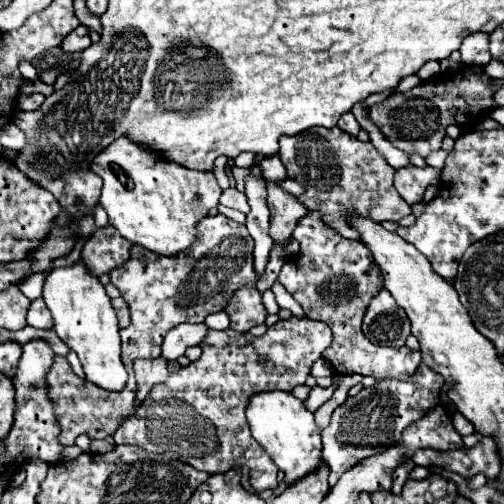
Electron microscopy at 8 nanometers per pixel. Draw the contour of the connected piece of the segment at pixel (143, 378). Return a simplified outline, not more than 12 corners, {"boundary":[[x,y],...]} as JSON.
{"boundary":[[164,357],[136,359],[136,405],[170,371]]}

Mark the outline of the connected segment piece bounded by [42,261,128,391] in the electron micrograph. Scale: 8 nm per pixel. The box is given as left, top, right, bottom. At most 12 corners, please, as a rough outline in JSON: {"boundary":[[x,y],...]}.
{"boundary":[[80,261],[52,269],[42,299],[86,379],[122,391],[120,327]]}

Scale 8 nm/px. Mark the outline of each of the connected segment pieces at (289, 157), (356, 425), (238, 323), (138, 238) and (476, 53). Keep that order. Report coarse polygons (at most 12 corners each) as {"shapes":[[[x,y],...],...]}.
{"shapes":[[[338,127],[282,137],[298,201],[346,239],[350,215],[412,213],[394,169]],[[426,365],[348,397],[322,431],[330,485],[440,403]],[[256,285],[240,287],[224,311],[230,327],[248,333],[268,311]],[[126,137],[92,165],[134,245],[178,257],[218,205],[214,173]],[[472,33],[460,45],[464,65],[484,67],[492,59],[488,37]]]}

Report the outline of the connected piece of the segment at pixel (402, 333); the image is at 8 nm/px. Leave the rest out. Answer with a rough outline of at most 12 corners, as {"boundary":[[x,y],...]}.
{"boundary":[[382,289],[362,331],[376,345],[402,347],[410,321]]}

